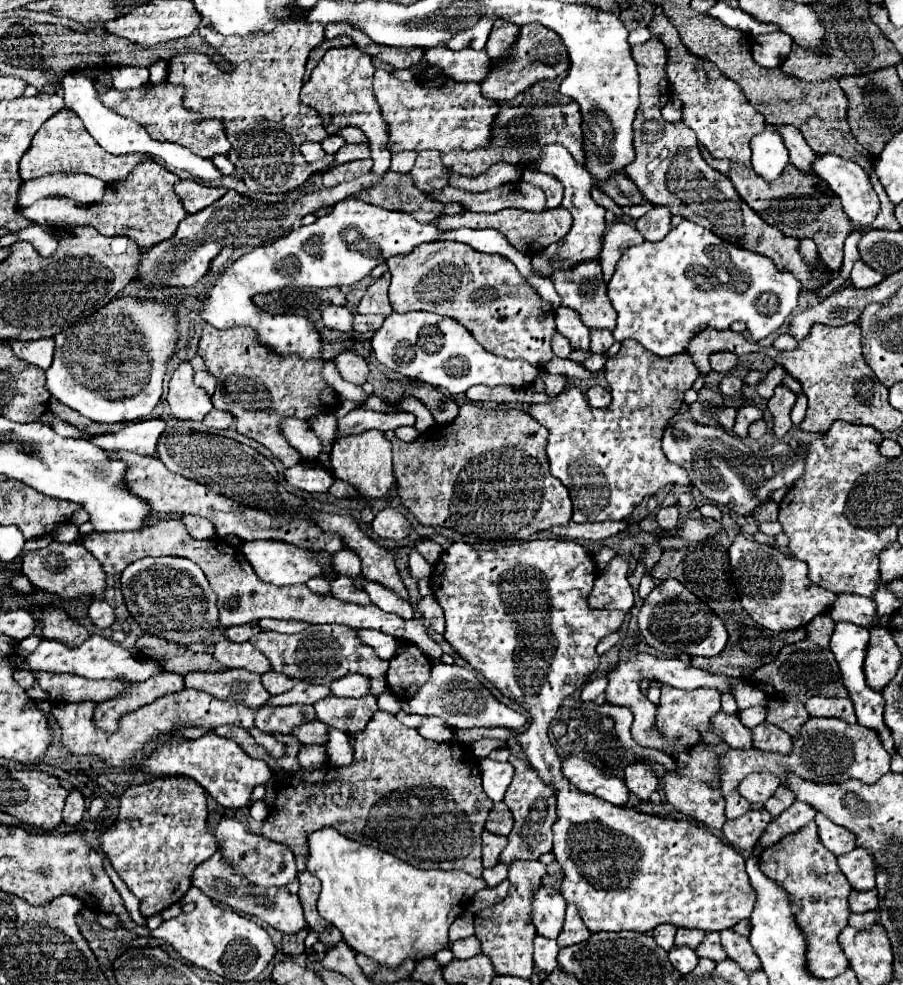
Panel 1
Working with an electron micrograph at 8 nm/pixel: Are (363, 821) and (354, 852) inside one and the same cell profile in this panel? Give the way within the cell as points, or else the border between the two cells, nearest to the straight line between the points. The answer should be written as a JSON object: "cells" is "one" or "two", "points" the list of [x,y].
{"cells":"two","points":[[320,830],[331,827],[352,841],[381,849],[395,856]]}

